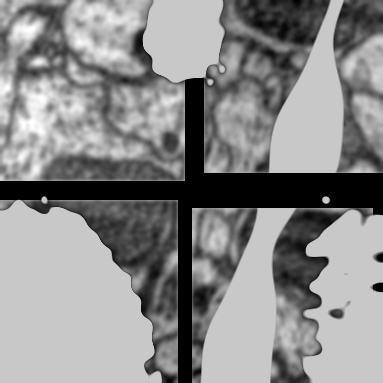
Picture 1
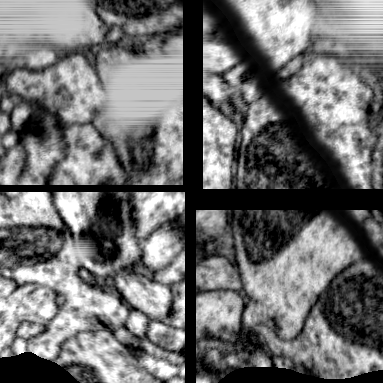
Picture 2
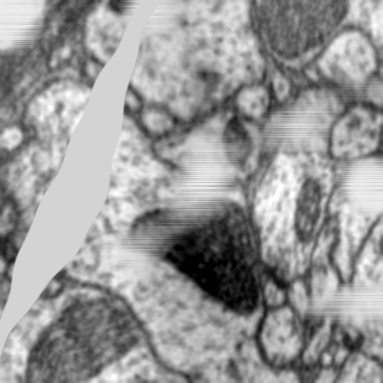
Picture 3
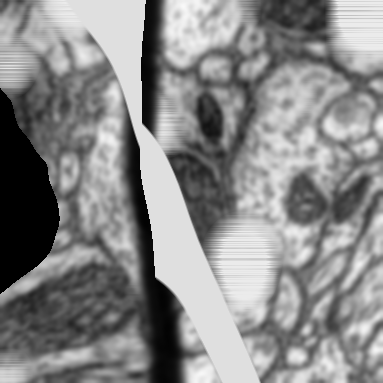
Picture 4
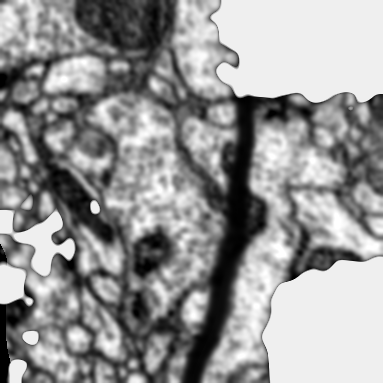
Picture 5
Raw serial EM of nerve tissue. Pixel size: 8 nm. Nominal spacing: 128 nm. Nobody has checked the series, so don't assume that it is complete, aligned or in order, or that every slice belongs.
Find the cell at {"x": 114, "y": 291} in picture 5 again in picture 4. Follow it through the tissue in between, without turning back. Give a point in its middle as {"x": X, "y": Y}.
{"x": 329, "y": 272}

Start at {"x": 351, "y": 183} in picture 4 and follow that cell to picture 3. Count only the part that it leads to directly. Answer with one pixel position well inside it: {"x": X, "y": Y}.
{"x": 322, "y": 283}

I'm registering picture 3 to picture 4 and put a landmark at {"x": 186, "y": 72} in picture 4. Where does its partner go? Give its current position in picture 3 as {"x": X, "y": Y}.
{"x": 204, "y": 122}

